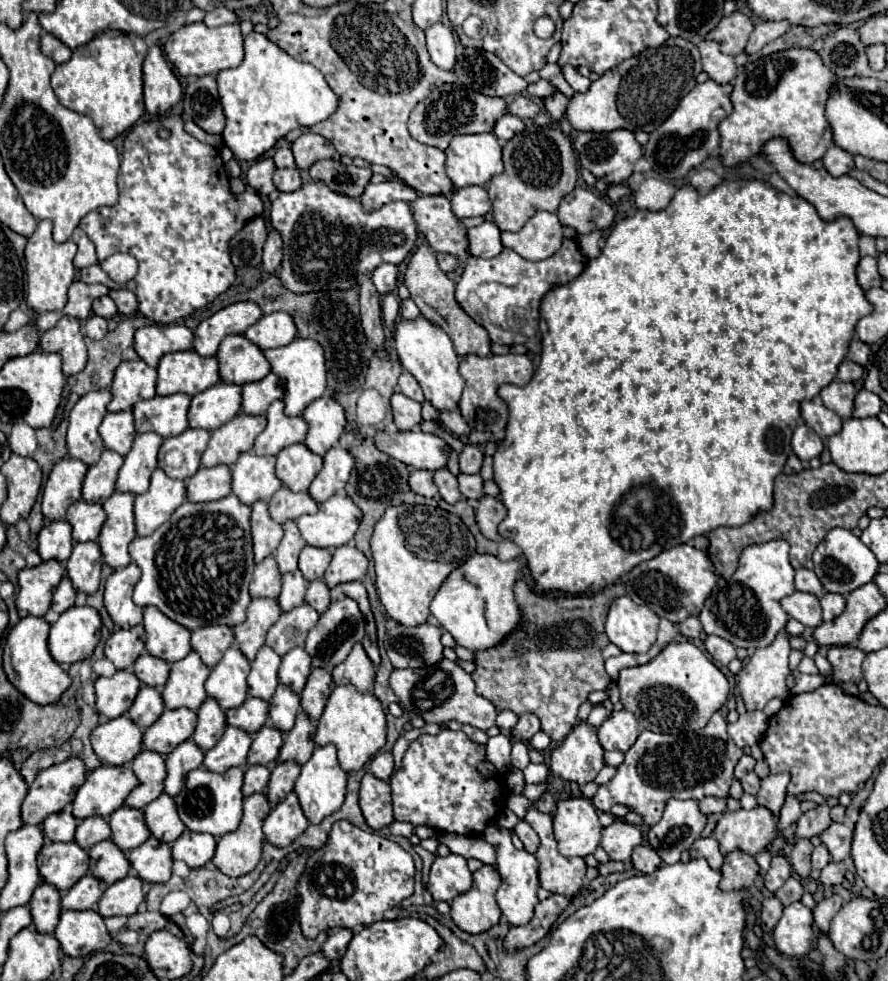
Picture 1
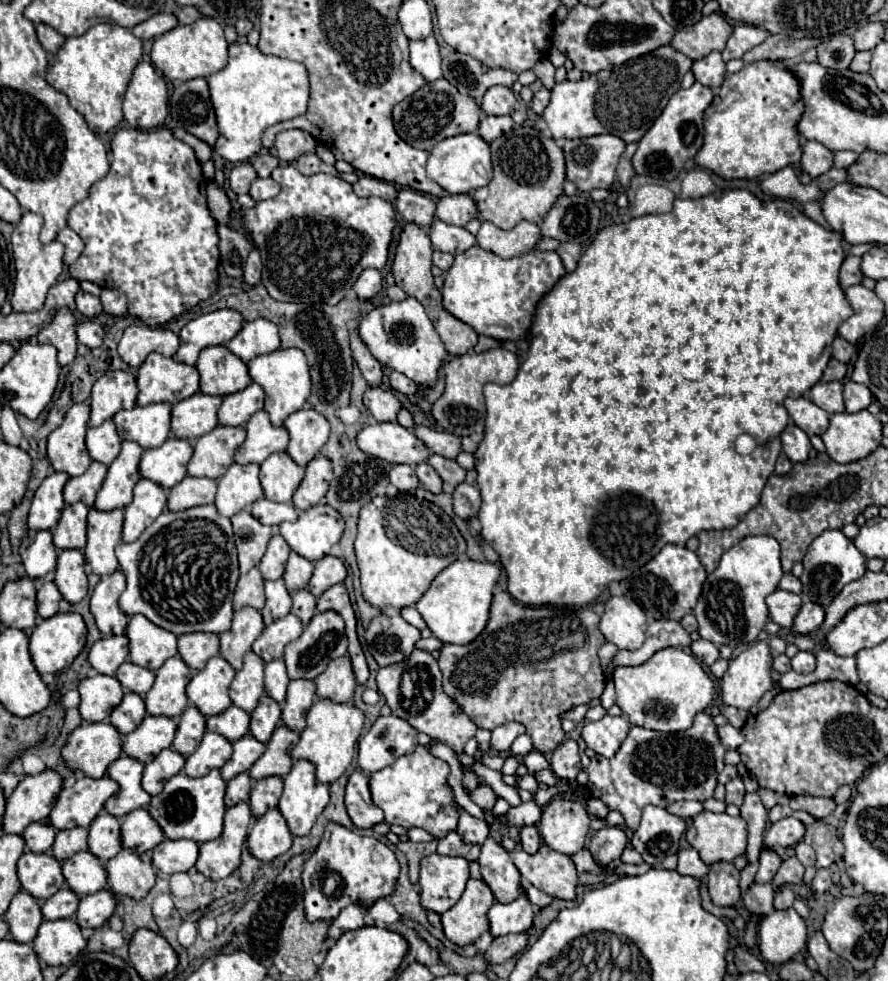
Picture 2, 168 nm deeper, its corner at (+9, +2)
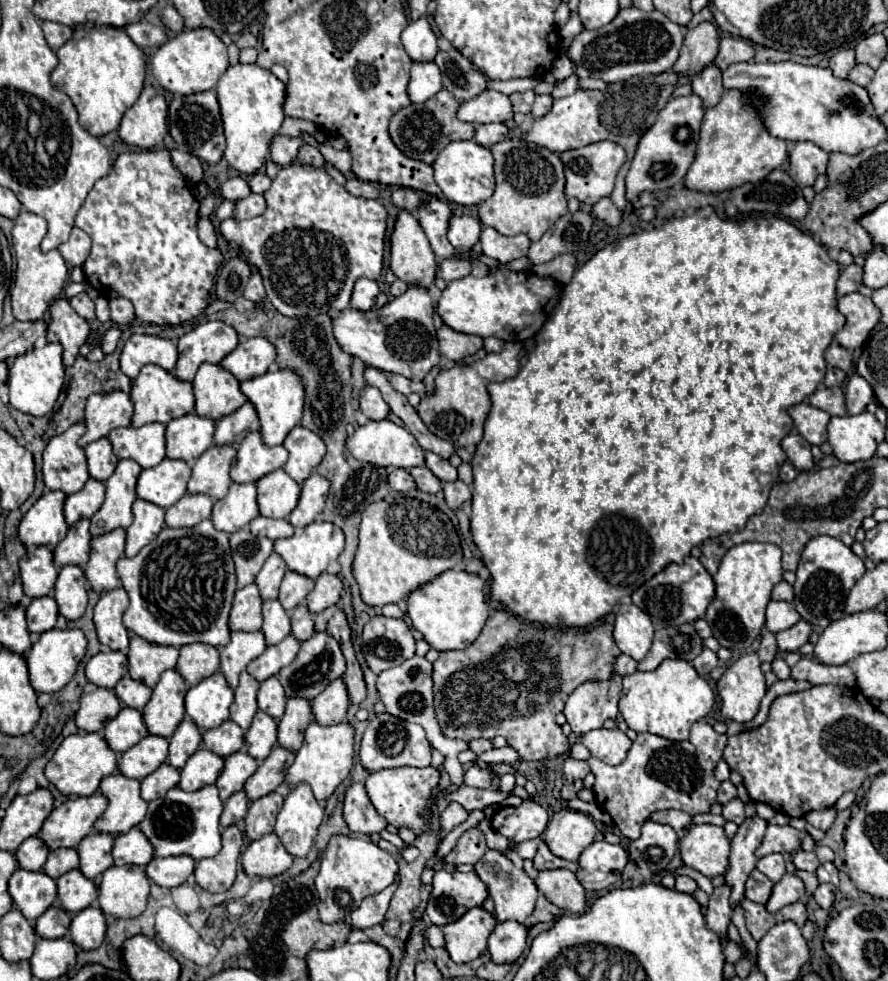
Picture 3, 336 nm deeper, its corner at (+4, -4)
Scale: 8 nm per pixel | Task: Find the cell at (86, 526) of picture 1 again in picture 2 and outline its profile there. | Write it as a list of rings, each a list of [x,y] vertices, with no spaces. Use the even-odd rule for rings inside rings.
[[[83,502],[65,506],[59,524],[53,528],[53,544],[59,550],[67,548],[85,548],[85,530],[87,530],[87,512],[89,508]]]

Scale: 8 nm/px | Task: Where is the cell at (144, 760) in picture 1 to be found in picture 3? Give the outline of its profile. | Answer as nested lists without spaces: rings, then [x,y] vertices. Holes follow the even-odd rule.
[[[122,774],[104,778],[98,786],[100,794],[108,798],[106,812],[94,822],[94,830],[110,836],[120,836],[140,824],[146,816],[148,804],[140,796],[140,782]]]

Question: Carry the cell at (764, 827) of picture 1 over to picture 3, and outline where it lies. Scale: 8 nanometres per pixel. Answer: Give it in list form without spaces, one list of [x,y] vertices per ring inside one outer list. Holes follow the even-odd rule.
[[[690,826],[688,834],[680,838],[678,850],[684,866],[698,870],[706,878],[724,874],[728,870],[730,840],[720,826]]]

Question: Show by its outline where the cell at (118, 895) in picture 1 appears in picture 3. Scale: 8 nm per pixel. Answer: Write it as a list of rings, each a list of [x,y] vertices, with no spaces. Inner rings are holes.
[[[90,906],[72,916],[70,940],[74,946],[82,950],[96,950],[100,948],[104,934],[106,934],[106,918],[100,908]]]

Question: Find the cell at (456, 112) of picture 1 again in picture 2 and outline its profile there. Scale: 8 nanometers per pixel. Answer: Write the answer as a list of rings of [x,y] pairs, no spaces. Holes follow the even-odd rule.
[[[439,78],[439,80],[419,88],[407,100],[399,102],[393,108],[393,122],[395,122],[397,134],[407,144],[411,144],[413,148],[431,150],[437,142],[449,138],[449,136],[457,136],[457,134],[465,134],[465,132],[477,132],[481,114],[483,114],[483,110],[479,108],[477,100],[463,96],[445,78]]]

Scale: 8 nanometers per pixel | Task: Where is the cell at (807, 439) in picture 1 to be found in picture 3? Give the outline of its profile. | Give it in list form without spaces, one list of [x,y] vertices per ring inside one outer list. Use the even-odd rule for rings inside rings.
[[[796,432],[788,434],[782,440],[782,448],[788,454],[788,460],[794,464],[796,470],[810,470],[814,466],[810,444],[800,434],[796,434]]]

